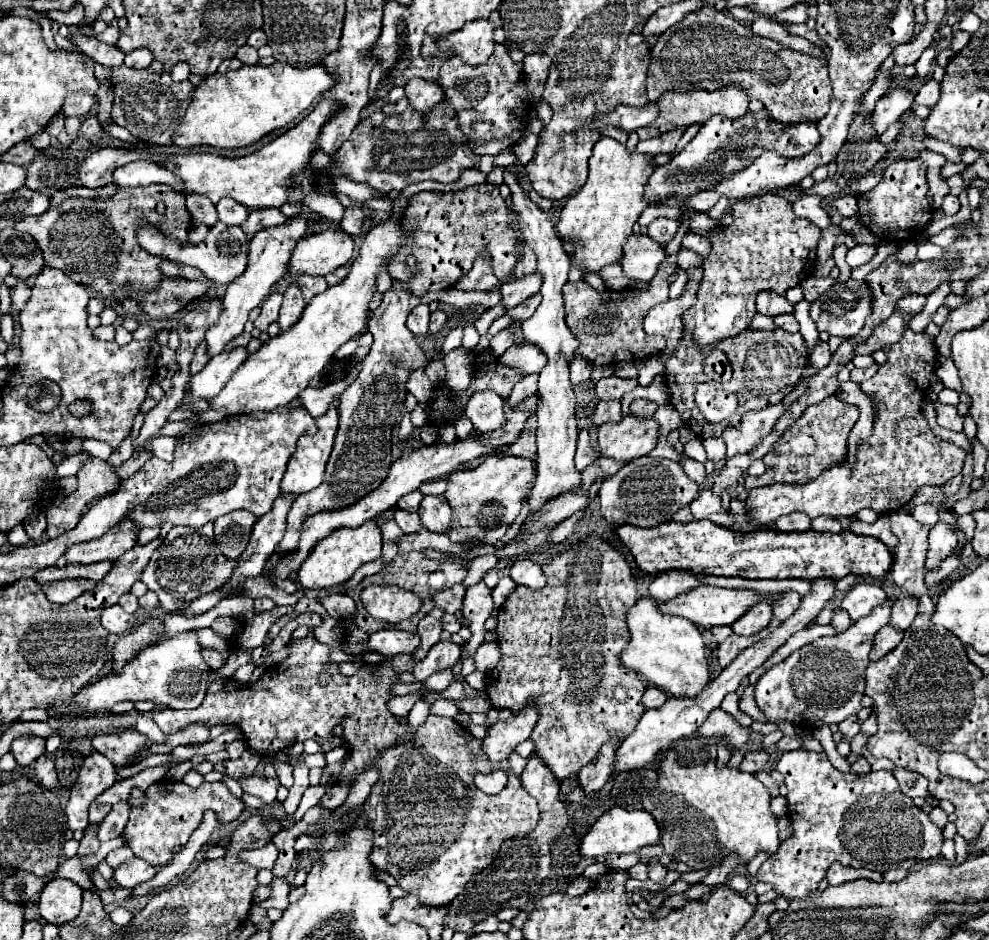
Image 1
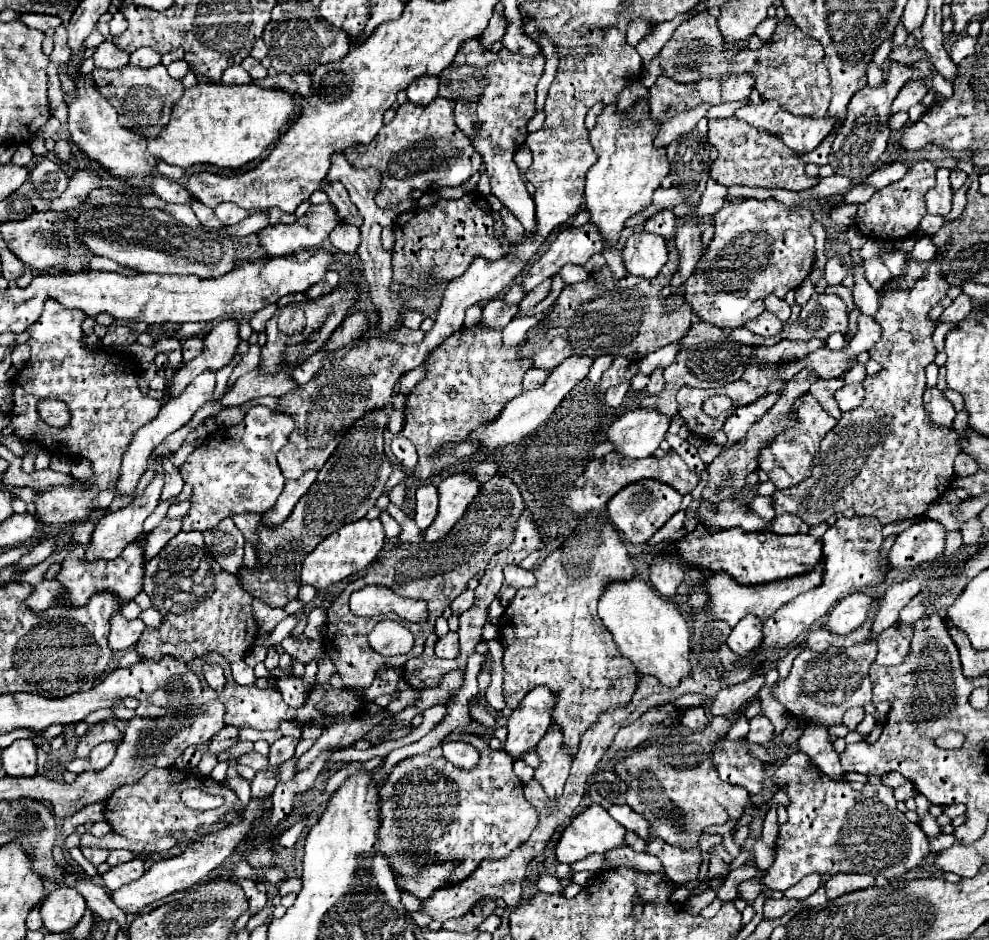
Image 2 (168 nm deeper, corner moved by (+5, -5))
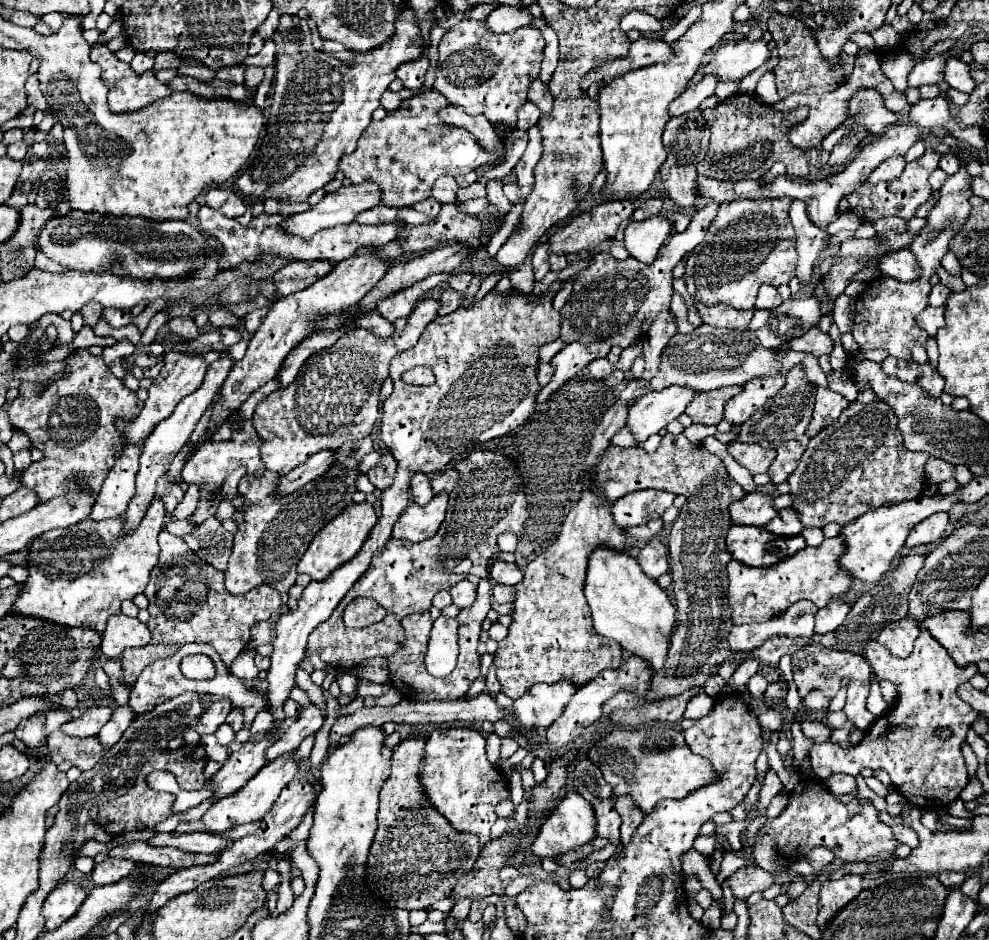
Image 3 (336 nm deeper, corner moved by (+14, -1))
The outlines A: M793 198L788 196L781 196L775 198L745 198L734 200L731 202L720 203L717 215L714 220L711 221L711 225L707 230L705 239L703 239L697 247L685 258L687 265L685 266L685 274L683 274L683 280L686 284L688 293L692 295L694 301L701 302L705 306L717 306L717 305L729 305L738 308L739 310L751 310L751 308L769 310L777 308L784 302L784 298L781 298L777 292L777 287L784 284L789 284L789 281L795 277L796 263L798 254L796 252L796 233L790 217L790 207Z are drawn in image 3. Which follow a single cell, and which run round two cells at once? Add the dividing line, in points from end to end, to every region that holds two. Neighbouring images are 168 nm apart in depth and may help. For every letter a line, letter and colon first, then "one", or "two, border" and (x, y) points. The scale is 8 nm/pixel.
A: two, border (776, 288), (764, 283), (756, 293), (754, 306)

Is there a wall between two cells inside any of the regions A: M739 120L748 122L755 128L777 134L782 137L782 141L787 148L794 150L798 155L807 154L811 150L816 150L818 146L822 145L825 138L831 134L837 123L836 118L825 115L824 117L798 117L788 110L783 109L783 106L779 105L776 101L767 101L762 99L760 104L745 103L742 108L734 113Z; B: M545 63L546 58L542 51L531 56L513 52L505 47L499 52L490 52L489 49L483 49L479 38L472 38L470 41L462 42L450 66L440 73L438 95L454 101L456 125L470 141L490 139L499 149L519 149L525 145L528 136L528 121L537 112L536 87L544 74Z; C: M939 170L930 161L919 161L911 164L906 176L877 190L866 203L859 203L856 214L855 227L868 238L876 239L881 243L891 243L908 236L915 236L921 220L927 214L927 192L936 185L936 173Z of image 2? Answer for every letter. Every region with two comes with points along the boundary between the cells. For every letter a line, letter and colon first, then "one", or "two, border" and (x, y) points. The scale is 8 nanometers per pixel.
A: one
B: one
C: one

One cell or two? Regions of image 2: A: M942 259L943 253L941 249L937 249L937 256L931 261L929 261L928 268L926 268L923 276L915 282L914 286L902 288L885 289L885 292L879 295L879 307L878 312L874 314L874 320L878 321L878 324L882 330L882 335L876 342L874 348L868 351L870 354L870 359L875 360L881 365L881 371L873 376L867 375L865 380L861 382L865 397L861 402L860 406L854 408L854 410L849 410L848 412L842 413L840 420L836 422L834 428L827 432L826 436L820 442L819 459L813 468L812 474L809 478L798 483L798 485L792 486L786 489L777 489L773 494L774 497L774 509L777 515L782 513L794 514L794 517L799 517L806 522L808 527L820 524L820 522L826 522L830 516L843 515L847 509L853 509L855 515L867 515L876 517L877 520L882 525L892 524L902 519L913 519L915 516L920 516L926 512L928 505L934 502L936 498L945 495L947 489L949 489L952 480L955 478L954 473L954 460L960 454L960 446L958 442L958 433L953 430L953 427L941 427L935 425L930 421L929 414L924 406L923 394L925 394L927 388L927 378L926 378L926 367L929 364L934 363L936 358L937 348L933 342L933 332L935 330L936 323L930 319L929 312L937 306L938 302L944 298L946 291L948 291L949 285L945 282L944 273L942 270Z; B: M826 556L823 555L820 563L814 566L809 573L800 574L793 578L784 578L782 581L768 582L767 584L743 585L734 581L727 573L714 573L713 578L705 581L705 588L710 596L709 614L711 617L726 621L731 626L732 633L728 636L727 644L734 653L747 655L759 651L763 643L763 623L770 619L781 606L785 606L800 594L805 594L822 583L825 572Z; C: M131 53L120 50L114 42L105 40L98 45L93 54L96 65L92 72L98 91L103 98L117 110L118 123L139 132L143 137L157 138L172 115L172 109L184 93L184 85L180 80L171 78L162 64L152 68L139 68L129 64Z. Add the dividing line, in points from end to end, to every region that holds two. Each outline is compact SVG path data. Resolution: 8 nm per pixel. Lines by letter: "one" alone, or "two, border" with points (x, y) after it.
A: one
B: two, border (763, 622), (758, 617), (749, 615), (744, 616), (732, 628)
C: two, border (128, 63), (114, 68), (96, 67)

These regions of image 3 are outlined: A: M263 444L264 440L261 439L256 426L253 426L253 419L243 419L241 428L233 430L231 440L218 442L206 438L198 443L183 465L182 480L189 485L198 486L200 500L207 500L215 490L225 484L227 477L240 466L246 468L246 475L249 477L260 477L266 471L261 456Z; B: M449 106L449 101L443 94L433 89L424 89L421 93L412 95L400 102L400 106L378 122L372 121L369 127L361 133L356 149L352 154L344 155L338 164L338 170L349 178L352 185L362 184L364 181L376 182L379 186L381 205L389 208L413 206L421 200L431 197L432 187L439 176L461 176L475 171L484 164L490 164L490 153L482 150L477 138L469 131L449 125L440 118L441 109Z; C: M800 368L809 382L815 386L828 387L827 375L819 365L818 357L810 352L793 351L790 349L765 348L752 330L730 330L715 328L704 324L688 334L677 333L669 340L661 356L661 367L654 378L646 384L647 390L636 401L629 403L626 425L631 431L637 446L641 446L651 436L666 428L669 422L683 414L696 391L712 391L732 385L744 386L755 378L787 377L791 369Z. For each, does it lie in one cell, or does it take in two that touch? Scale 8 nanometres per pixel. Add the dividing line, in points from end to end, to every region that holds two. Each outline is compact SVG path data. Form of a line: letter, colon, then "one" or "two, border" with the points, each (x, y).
A: one
B: one
C: two, border (648, 389), (659, 390), (668, 385), (684, 385), (696, 390)

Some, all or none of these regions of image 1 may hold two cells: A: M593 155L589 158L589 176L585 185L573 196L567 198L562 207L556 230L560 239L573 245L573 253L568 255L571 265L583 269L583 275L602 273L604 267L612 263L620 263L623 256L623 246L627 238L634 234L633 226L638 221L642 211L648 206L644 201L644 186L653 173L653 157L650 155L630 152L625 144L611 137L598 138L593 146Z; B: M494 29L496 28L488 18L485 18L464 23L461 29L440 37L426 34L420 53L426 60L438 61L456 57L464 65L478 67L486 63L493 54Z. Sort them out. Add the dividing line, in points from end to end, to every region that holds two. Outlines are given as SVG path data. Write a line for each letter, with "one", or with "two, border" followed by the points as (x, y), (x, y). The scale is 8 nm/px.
A: one
B: one

